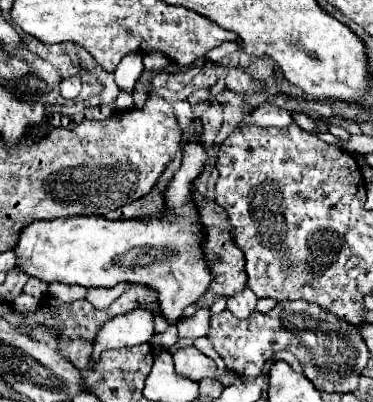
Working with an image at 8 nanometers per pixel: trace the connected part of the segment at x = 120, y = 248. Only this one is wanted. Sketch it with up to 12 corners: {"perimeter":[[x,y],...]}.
{"perimeter":[[200,136],[136,220],[32,222],[16,268],[44,282],[158,292],[178,324],[212,282],[192,198]]}

